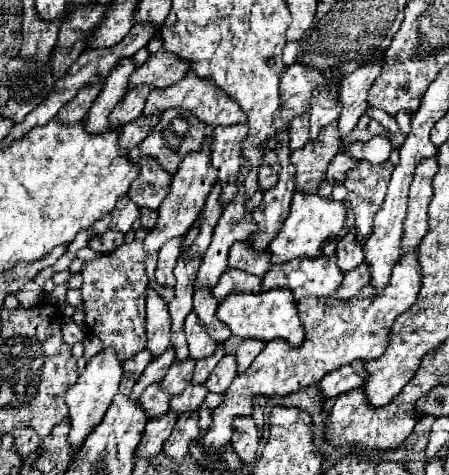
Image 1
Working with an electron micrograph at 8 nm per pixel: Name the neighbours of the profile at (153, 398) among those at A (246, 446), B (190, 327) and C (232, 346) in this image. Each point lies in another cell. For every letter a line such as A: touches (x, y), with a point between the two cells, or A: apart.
A: apart
B: apart
C: apart

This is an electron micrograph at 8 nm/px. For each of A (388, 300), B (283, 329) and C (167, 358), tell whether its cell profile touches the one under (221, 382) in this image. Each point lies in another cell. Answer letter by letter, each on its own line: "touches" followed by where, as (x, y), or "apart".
A: touches (231, 383)
B: apart
C: apart

